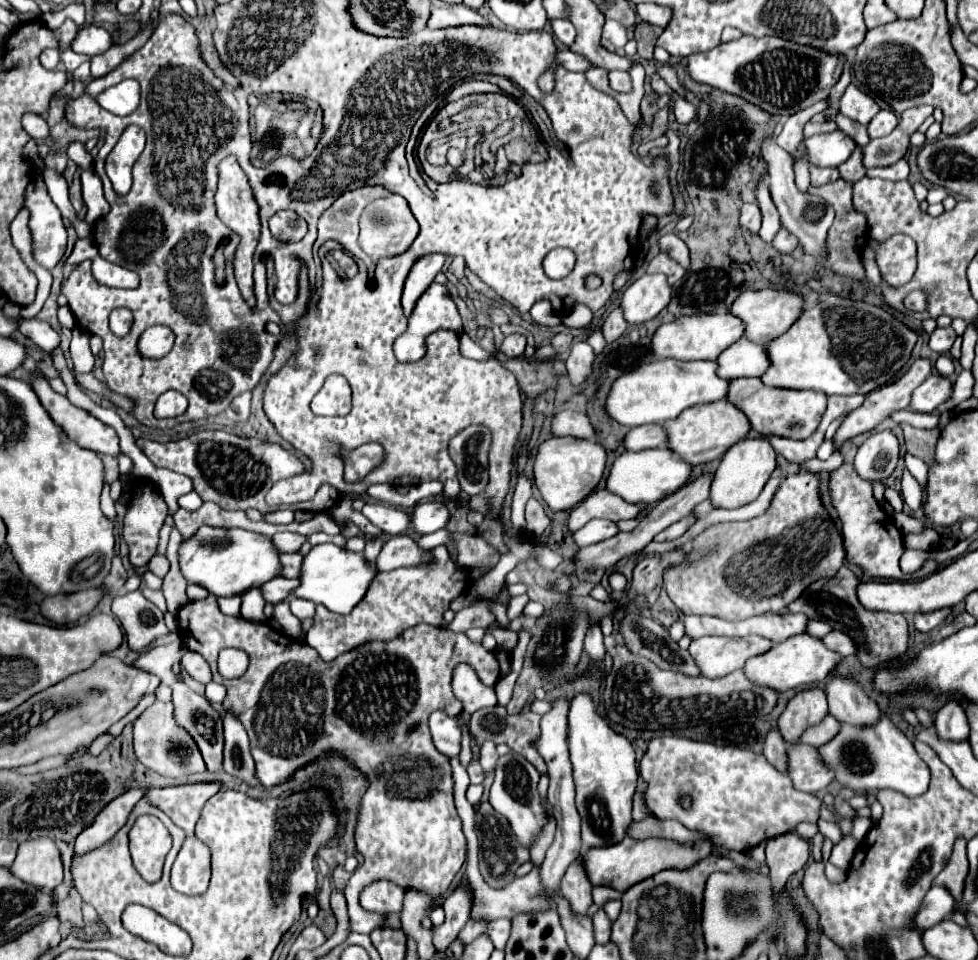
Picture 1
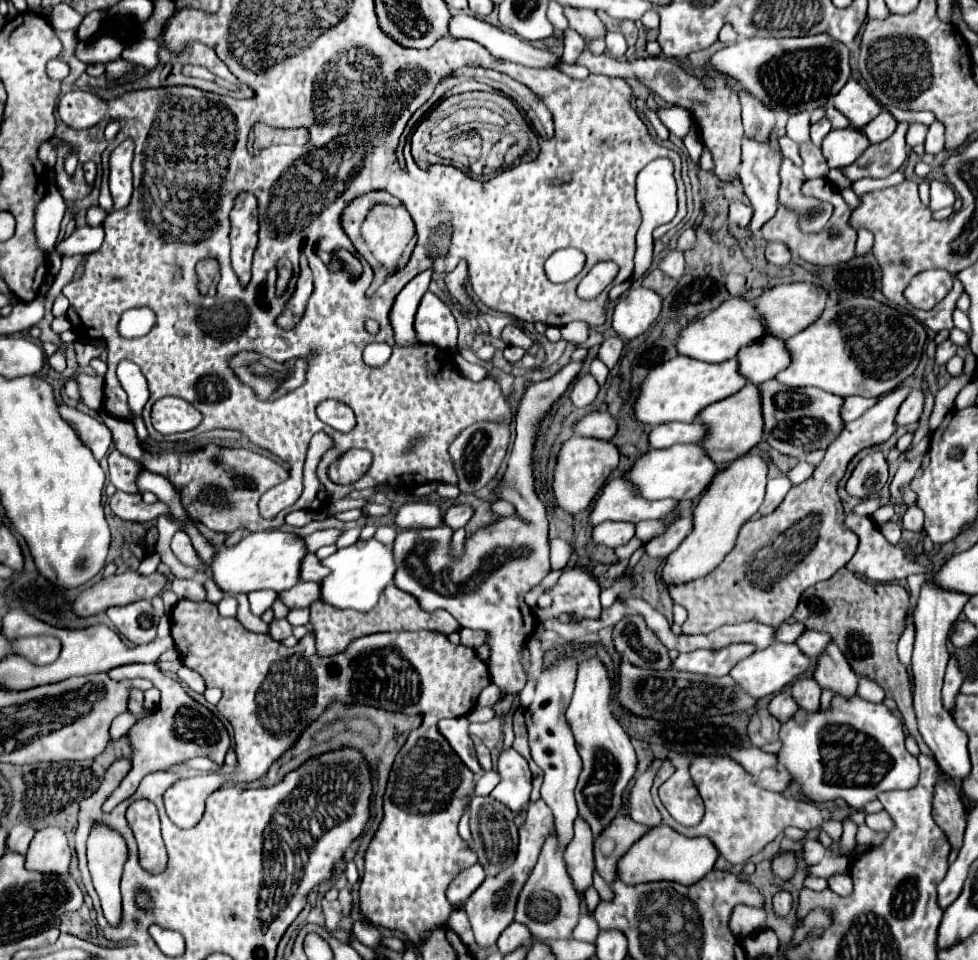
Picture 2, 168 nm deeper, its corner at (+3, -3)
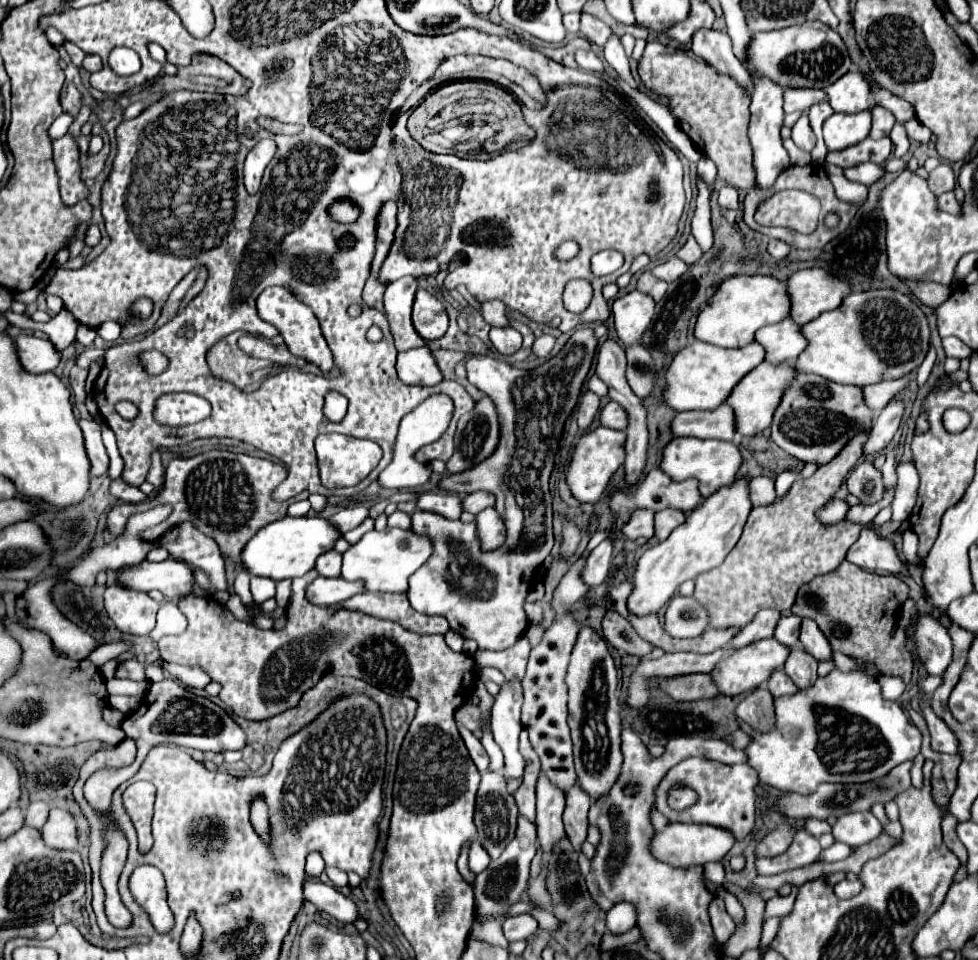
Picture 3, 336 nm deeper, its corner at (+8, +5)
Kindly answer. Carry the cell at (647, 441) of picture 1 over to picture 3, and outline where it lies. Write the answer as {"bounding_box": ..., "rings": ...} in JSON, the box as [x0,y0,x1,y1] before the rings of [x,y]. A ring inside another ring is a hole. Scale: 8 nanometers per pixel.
{"bounding_box":[671,404,735,438],"rings":[[[721,404],[715,410],[705,412],[677,412],[671,420],[673,436],[695,436],[695,438],[735,438],[735,416],[729,406]]]}

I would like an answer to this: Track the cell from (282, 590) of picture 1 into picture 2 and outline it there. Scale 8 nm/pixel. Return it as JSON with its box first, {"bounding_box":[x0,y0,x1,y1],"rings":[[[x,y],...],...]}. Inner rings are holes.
{"bounding_box":[280,582,320,608],"rings":[[[298,582],[294,588],[280,592],[280,598],[288,608],[310,608],[312,602],[320,600],[318,582]]]}

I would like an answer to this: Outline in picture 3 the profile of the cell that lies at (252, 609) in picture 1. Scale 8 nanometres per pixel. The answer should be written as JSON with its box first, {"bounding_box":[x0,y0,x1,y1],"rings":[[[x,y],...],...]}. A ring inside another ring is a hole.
{"bounding_box":[251,576,275,604],"rings":[[[253,576],[251,578],[251,594],[253,594],[255,604],[261,604],[261,602],[265,602],[265,600],[275,596],[275,582],[267,580],[267,578]]]}

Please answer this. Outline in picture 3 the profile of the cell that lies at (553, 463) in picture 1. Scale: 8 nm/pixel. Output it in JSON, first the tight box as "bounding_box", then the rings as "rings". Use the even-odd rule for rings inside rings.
{"bounding_box":[565,428,625,504],"rings":[[[595,428],[595,430],[587,430],[579,442],[575,444],[573,452],[571,452],[571,458],[569,458],[569,466],[565,470],[565,480],[567,480],[567,486],[571,490],[571,494],[583,504],[595,504],[609,478],[615,474],[615,470],[623,464],[625,460],[625,452],[623,452],[623,444],[625,444],[625,432],[619,432],[619,430],[611,430],[611,428]]]}

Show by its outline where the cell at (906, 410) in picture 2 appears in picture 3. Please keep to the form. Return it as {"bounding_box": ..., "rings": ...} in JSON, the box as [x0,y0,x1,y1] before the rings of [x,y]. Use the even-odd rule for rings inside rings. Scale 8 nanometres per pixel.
{"bounding_box":[865,398,905,454],"rings":[[[893,398],[883,410],[881,414],[877,416],[877,420],[873,422],[873,430],[871,430],[871,436],[865,444],[865,454],[875,454],[879,450],[883,450],[891,438],[895,436],[897,428],[899,428],[899,422],[901,422],[901,416],[905,412],[905,404],[899,400],[899,398]]]}

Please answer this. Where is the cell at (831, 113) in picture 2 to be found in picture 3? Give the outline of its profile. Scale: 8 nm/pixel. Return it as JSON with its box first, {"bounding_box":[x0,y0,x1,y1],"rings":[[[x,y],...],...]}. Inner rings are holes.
{"bounding_box":[785,90,827,112],"rings":[[[785,90],[785,112],[795,112],[795,110],[807,110],[813,104],[825,102],[827,94],[823,90]]]}

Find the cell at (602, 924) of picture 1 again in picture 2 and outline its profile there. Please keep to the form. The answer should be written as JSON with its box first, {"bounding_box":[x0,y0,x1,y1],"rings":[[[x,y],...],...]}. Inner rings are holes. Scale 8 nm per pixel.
{"bounding_box":[572,914,598,942],"rings":[[[582,914],[578,926],[572,932],[572,938],[582,940],[582,942],[594,942],[596,936],[598,936],[598,924],[596,924],[596,920],[592,916],[588,916],[588,914]]]}

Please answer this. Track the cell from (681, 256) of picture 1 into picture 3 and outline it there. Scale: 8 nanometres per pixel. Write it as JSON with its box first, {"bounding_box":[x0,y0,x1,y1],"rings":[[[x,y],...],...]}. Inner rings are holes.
{"bounding_box":[651,256,687,282],"rings":[[[673,256],[673,258],[669,258],[667,262],[663,262],[663,264],[655,266],[651,272],[653,272],[659,280],[673,282],[673,280],[681,278],[681,276],[683,276],[683,272],[687,272],[687,264],[685,264],[683,260],[679,260],[677,256]]]}

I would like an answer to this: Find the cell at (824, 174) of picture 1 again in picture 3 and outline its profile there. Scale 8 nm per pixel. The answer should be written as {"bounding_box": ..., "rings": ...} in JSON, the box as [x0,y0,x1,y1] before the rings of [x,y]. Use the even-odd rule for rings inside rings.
{"bounding_box":[791,114,815,152],"rings":[[[803,114],[797,124],[793,126],[793,134],[791,134],[793,142],[805,150],[805,152],[811,152],[815,148],[815,134],[811,132],[811,126],[809,126],[809,120],[807,120],[807,114]]]}

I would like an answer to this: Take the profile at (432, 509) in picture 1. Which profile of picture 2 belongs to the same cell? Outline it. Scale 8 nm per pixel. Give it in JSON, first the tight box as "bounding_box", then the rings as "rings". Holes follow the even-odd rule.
{"bounding_box":[444,504,474,530],"rings":[[[456,504],[456,506],[452,506],[452,508],[446,510],[444,522],[446,522],[446,526],[458,530],[458,528],[462,528],[462,526],[466,526],[470,522],[472,514],[474,514],[472,506],[468,506],[468,504]]]}

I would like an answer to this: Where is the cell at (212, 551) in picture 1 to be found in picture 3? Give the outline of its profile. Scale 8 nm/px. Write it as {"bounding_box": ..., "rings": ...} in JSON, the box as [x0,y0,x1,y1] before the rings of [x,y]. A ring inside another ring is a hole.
{"bounding_box":[241,516,341,580],"rings":[[[285,516],[281,520],[263,526],[257,534],[253,534],[253,538],[245,544],[241,552],[241,560],[251,576],[265,576],[271,580],[285,580],[285,578],[293,580],[307,574],[315,566],[315,556],[319,556],[319,552],[333,548],[333,542],[339,536],[341,534],[329,520],[307,516],[301,518]]]}

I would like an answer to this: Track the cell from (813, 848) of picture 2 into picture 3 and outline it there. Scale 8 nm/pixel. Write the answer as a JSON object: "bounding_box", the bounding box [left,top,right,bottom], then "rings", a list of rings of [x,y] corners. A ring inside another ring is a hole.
{"bounding_box":[757,830,821,876],"rings":[[[799,830],[791,846],[783,854],[773,856],[773,858],[759,858],[757,872],[763,876],[771,876],[771,874],[779,874],[785,870],[801,868],[801,866],[811,864],[819,854],[821,854],[819,840],[815,836],[809,836],[805,830]]]}

